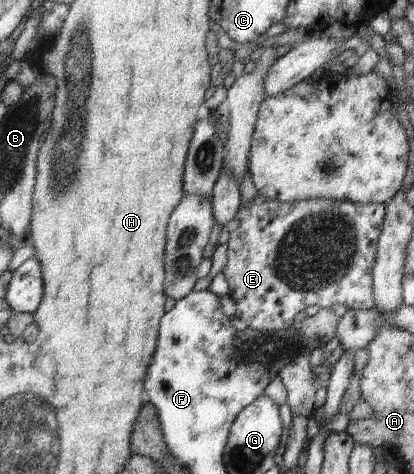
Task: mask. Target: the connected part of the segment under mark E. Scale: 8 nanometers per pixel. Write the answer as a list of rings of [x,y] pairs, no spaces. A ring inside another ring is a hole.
[[[255,194],[250,201],[239,202],[234,217],[238,226],[229,232],[226,262],[220,271],[228,284],[227,294],[235,302],[236,316],[250,329],[285,330],[296,322],[295,314],[307,306],[329,309],[331,305],[343,304],[348,309],[373,308],[370,270],[383,216],[383,204],[353,204],[349,200],[307,198],[279,202]]]

